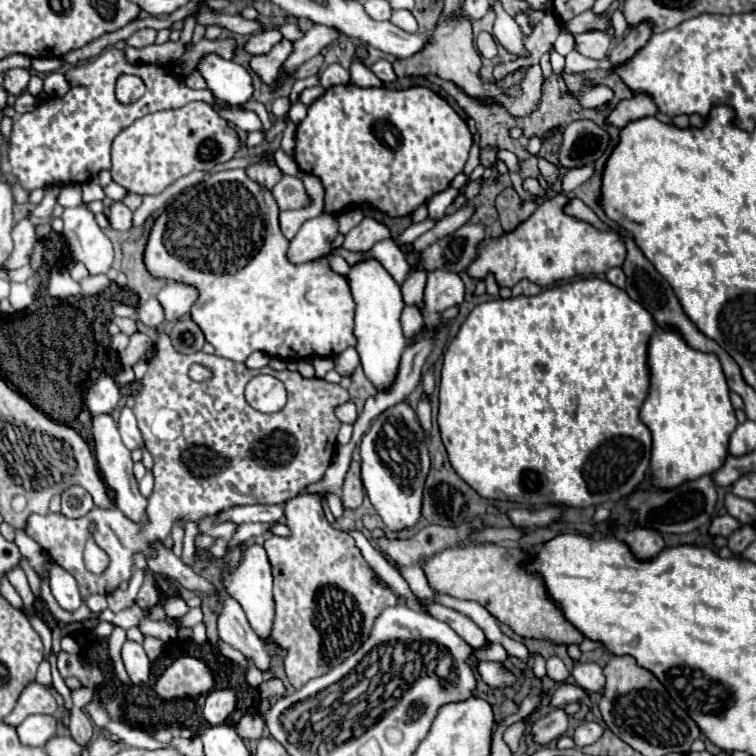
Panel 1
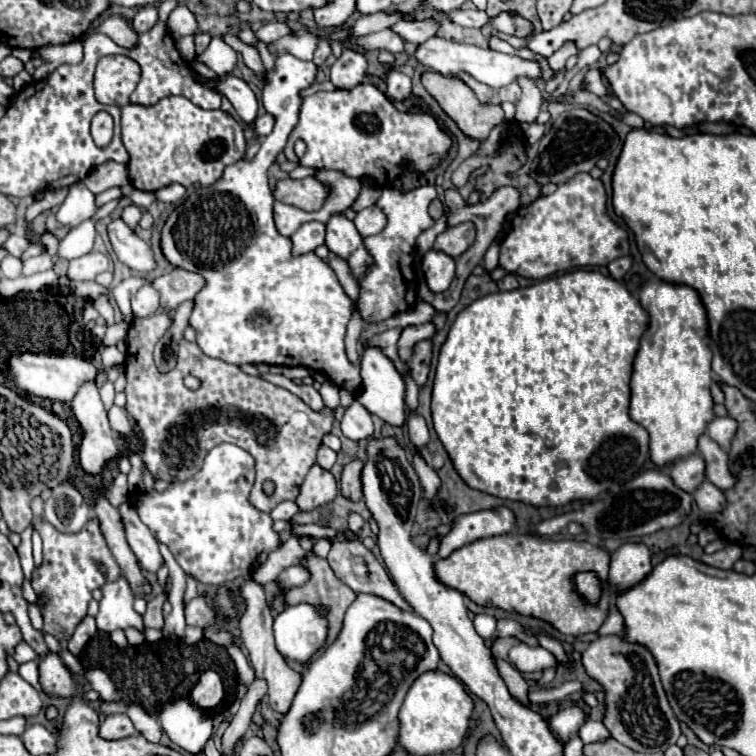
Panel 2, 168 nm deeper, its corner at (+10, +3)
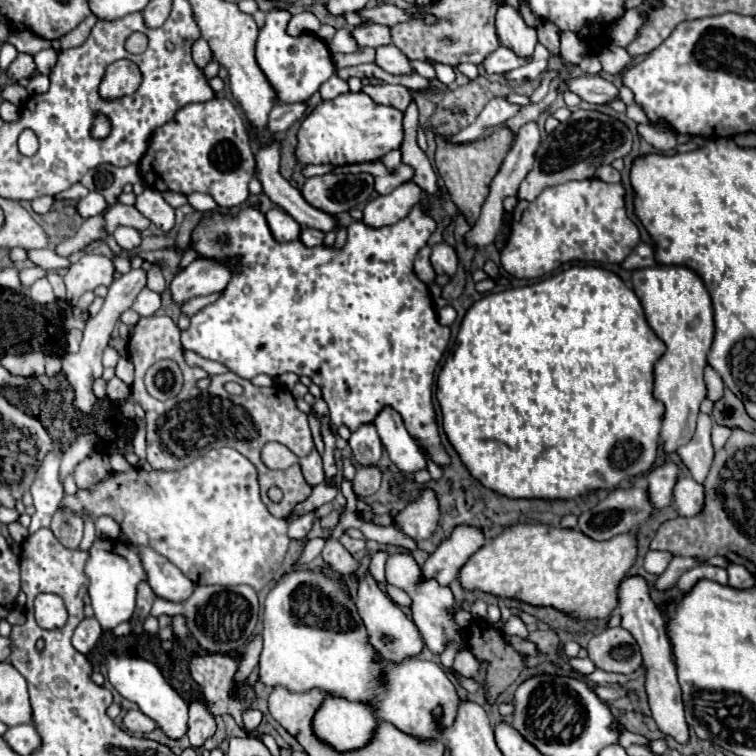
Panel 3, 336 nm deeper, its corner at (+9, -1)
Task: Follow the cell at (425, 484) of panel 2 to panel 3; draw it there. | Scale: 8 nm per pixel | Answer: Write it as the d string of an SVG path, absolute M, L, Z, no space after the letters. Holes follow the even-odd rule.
M424 486L418 492L418 496L396 516L404 534L408 534L414 540L430 538L430 534L438 526L438 518L440 518L438 498L436 492L428 486Z

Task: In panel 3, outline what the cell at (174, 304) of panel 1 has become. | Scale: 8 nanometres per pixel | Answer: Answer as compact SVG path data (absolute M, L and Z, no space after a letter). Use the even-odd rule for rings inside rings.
M194 260L170 282L170 296L176 304L184 304L198 296L222 292L230 280L232 268L234 260L230 264L220 264L214 260Z

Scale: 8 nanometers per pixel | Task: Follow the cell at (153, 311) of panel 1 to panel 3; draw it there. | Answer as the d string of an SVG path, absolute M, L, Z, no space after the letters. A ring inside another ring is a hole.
M144 288L132 304L132 310L138 312L140 316L154 316L158 308L160 308L160 294L152 292L148 288Z

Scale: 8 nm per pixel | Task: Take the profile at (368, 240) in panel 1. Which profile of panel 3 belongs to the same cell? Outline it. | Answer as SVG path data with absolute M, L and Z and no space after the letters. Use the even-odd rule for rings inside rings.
M406 182L406 184L398 186L392 194L370 200L364 208L362 222L370 228L392 226L398 220L402 220L414 204L422 202L424 196L426 196L426 192L422 192L422 188L418 188L412 182Z

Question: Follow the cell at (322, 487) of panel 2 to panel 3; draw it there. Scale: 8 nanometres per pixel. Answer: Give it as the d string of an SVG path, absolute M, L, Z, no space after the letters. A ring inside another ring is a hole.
M312 450L312 454L310 454L310 456L302 458L302 460L300 460L300 464L302 464L304 478L306 478L306 482L308 482L310 486L318 486L318 484L324 480L322 456L320 456L316 450Z

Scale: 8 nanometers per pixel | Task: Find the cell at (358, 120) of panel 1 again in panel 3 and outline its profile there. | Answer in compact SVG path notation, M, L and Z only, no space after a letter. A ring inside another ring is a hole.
M346 92L334 100L322 100L298 128L296 158L302 164L360 164L376 162L386 152L400 148L402 112L394 106L376 104L364 92Z

